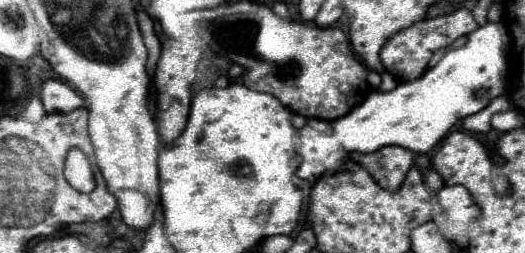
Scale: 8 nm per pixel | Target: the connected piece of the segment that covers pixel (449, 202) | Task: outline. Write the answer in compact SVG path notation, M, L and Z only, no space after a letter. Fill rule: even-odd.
M444 185L438 191L438 203L444 209L444 213L448 215L448 219L454 223L466 225L466 223L474 221L480 213L480 209L472 201L468 189L464 189L462 185Z

